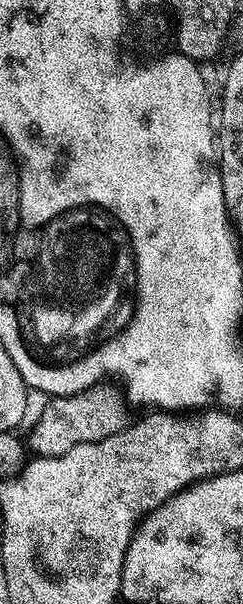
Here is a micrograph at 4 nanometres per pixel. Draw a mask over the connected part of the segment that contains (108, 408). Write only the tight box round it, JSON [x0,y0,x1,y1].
[28,385,128,459]

